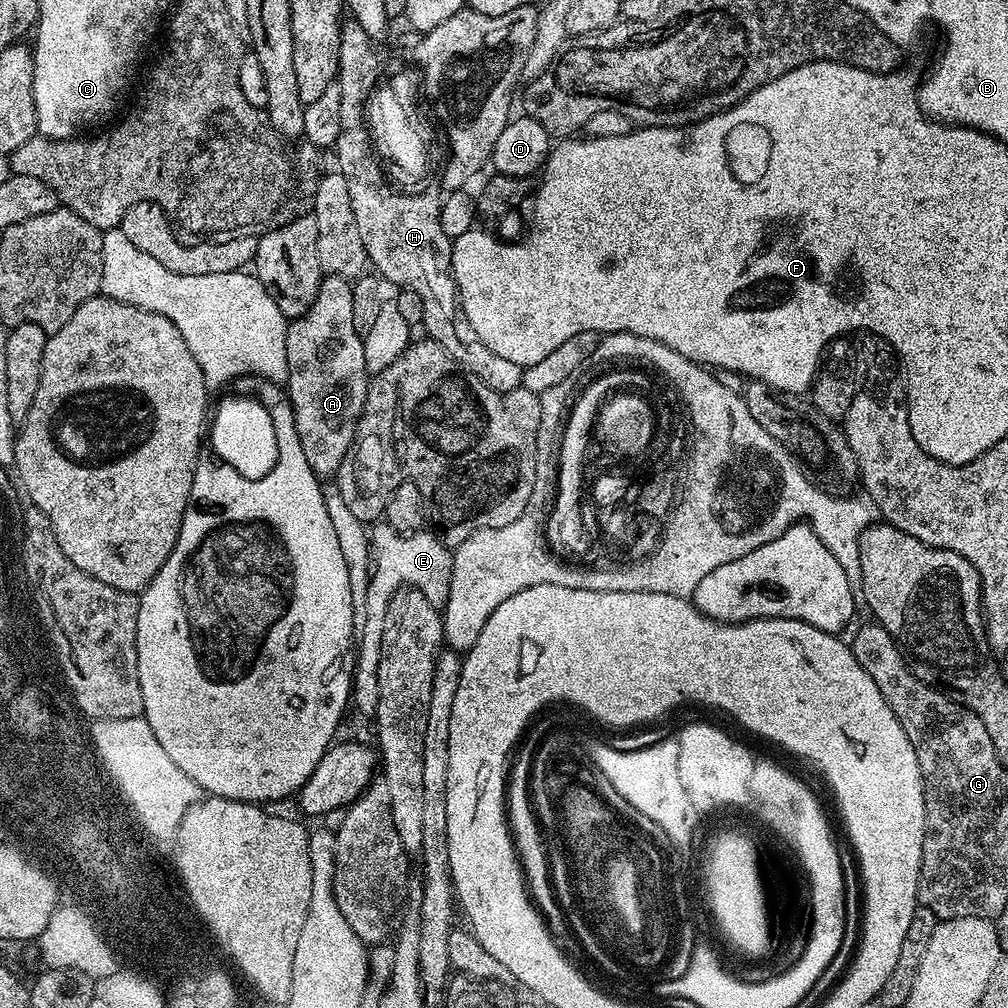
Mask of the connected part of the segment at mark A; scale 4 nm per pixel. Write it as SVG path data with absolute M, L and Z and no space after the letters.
M325 275L320 281L320 289L310 310L306 310L306 314L295 317L289 323L286 334L286 362L288 403L292 406L294 426L298 430L298 442L302 442L302 454L306 454L306 462L310 462L317 476L335 477L349 459L358 439L358 425L366 411L370 391L370 383L368 384L370 373L366 371L362 333L354 326L352 284L343 276Z

